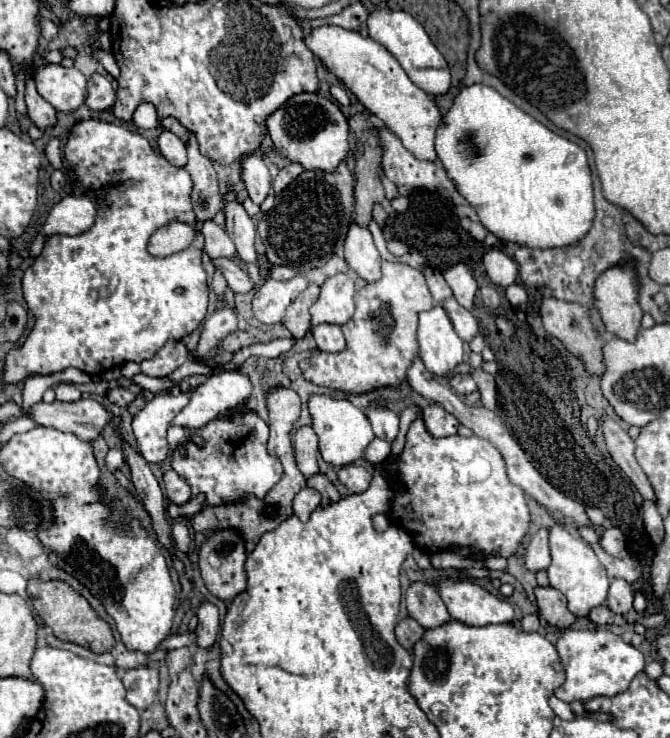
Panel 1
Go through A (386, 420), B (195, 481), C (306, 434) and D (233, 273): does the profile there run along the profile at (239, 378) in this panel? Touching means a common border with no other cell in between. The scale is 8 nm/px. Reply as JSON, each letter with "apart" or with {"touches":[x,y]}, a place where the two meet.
{"A":"apart","B":{"touches":[205,424]},"C":"apart","D":"apart"}

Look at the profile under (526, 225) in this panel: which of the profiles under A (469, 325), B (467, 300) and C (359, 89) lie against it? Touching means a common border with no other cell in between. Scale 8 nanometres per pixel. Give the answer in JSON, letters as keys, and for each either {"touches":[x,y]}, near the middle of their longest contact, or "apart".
{"A":"apart","B":"apart","C":{"touches":[434,136]}}

